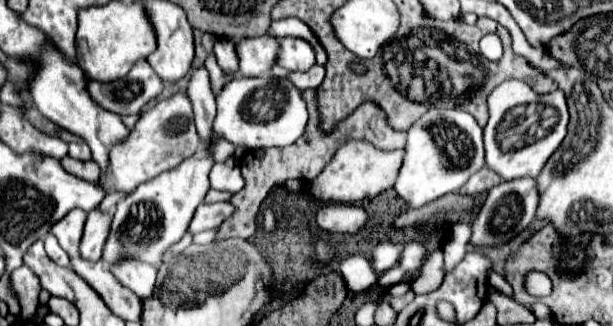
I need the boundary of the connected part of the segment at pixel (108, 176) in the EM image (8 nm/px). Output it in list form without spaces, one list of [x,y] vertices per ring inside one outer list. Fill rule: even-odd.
[[[173,94],[167,100],[159,100],[153,108],[141,112],[137,124],[131,128],[121,144],[115,144],[109,152],[109,168],[97,180],[107,194],[109,192],[133,192],[141,182],[147,182],[161,174],[163,170],[171,170],[179,166],[185,158],[189,158],[199,146],[199,136],[193,122],[193,108],[189,106],[189,98],[185,94]]]

